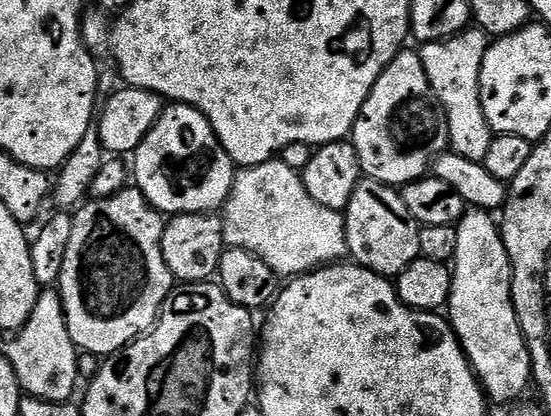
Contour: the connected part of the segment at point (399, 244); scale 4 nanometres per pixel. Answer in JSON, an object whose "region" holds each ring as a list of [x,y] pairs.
{"region":[[[364,177],[350,197],[350,205],[342,212],[348,255],[359,266],[370,269],[376,275],[395,277],[408,268],[420,254],[420,224],[410,217],[403,194],[397,188],[388,187]]]}

